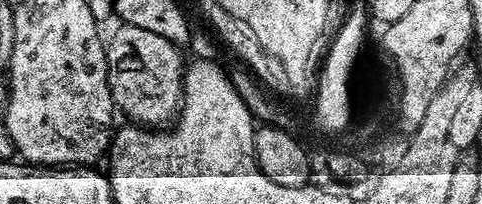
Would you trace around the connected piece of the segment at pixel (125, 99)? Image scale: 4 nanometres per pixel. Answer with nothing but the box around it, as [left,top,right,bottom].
[106,22,184,129]

